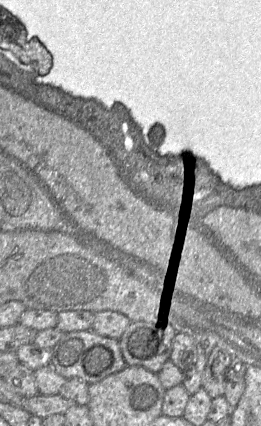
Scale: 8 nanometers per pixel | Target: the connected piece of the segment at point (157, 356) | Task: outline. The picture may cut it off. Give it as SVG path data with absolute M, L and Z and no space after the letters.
M130 322L118 342L127 366L140 366L158 374L170 360L178 334L176 324Z

